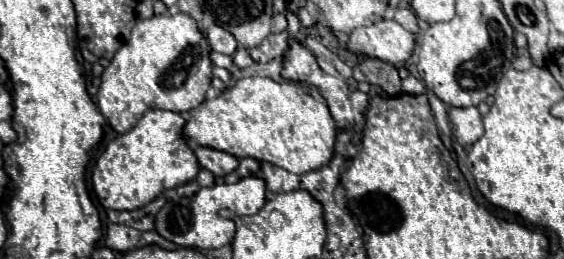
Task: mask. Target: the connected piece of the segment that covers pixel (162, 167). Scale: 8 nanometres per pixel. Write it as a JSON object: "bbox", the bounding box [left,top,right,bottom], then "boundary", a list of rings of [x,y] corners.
{"bbox":[92,109,200,211],"boundary":[[[148,109],[128,133],[108,143],[92,171],[92,185],[102,207],[134,211],[148,205],[164,189],[190,183],[200,171],[200,165],[184,137],[184,125],[186,121],[180,113]]]}

